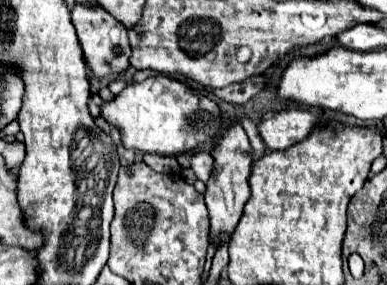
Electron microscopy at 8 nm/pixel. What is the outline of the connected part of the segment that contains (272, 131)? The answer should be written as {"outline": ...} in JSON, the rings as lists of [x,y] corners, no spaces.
{"outline":[[[285,109],[265,113],[257,129],[267,151],[281,151],[303,141],[317,123],[319,115],[303,109]]]}

